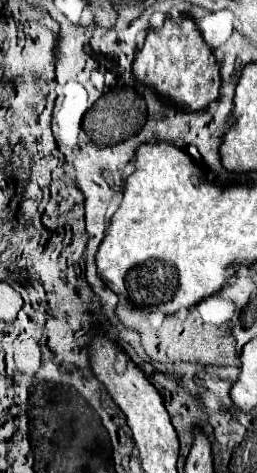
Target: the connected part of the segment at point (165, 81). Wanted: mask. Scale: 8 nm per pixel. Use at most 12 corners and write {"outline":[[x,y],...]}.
{"outline":[[191,18],[149,32],[133,76],[189,112],[221,88]]}

